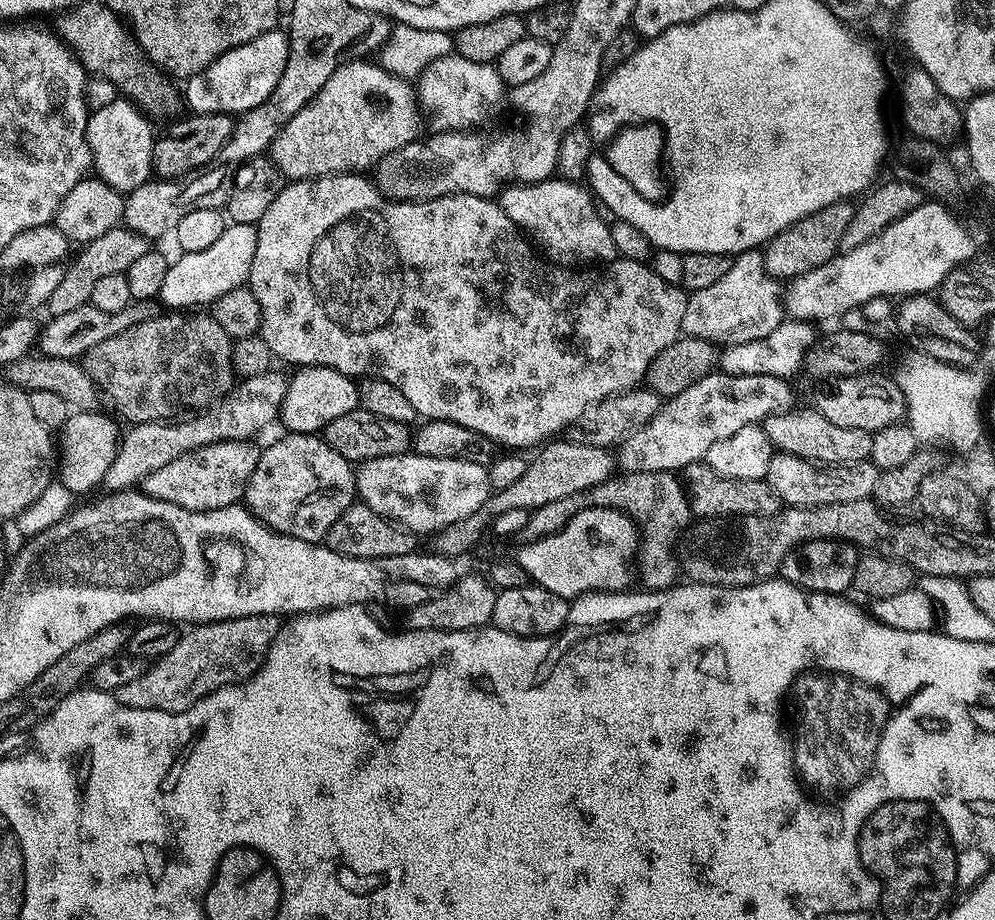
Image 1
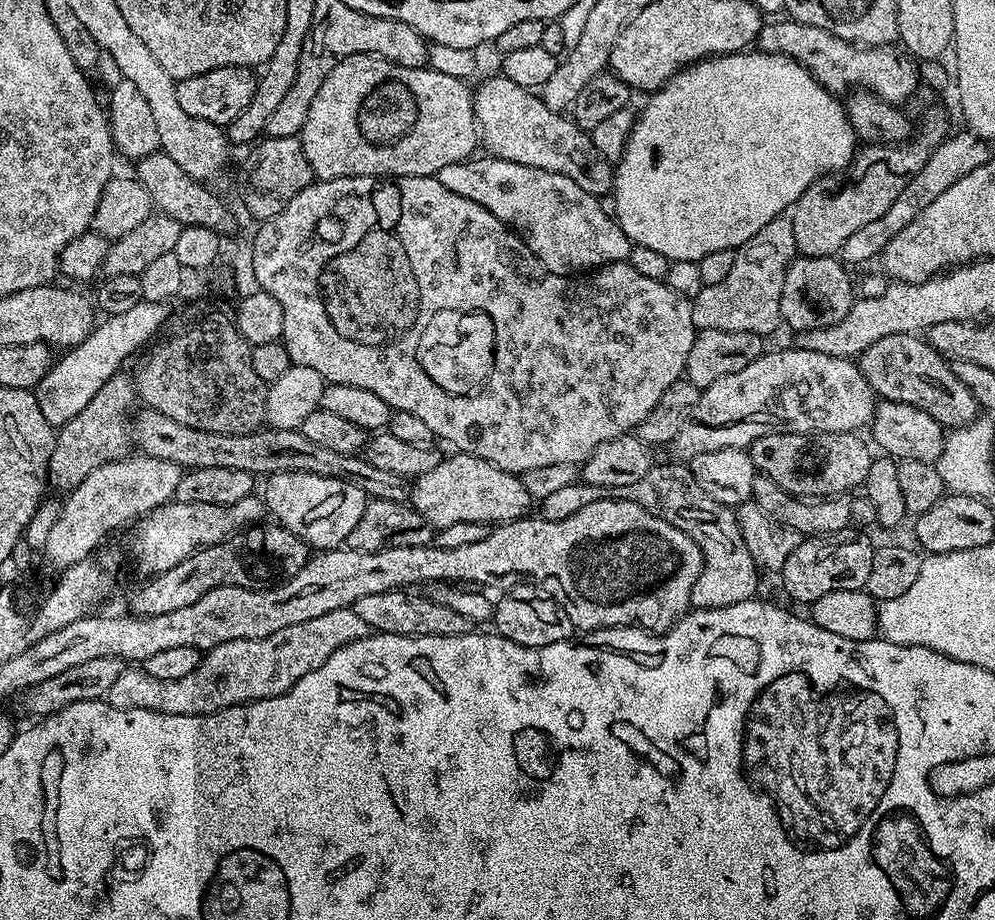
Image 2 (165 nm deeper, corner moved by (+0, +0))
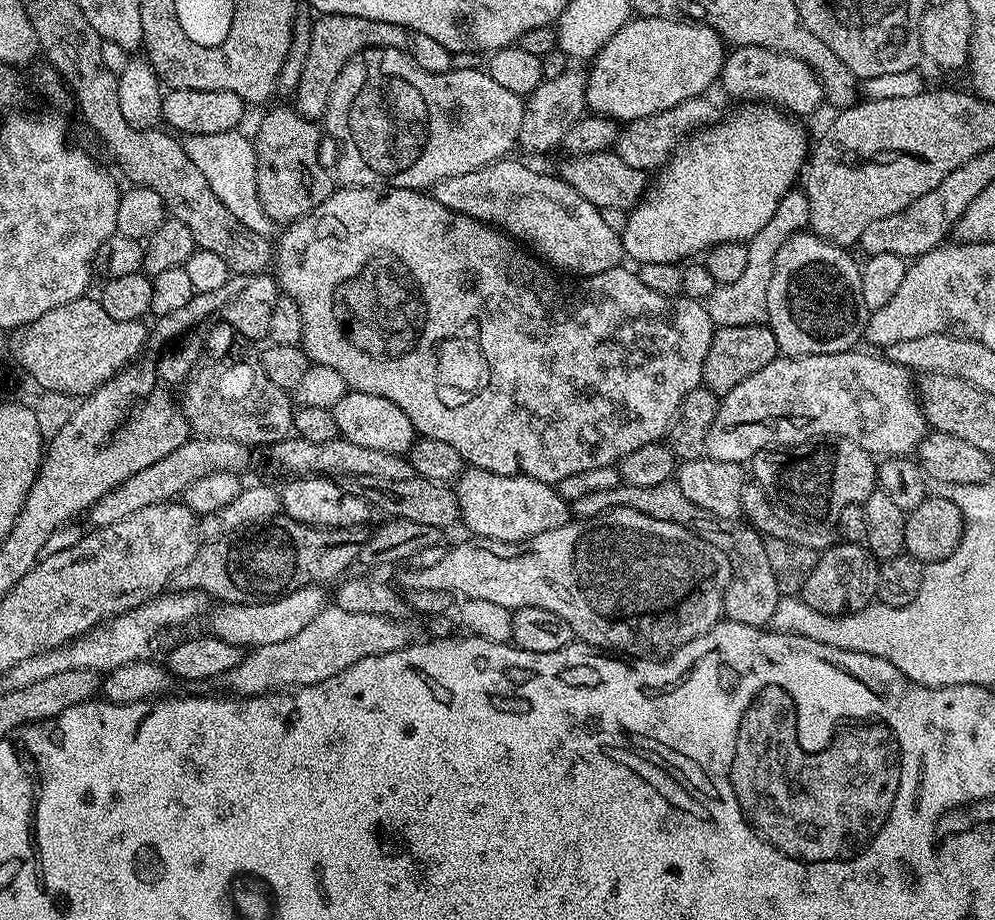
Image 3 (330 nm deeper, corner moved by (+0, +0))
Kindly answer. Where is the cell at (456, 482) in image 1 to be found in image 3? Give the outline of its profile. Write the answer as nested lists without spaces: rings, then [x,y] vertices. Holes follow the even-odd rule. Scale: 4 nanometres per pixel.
[[[469,467],[460,473],[454,484],[456,501],[460,507],[460,520],[469,528],[473,537],[482,540],[497,540],[517,544],[523,540],[534,538],[538,534],[546,534],[546,530],[558,530],[563,524],[569,523],[570,504],[563,500],[553,485],[538,482],[525,476],[503,476],[487,472],[481,468]]]

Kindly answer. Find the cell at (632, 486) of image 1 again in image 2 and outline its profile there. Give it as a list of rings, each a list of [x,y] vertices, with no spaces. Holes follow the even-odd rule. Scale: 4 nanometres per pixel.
[[[653,463],[652,469],[638,478],[638,482],[630,482],[630,486],[607,488],[606,486],[590,486],[577,482],[570,486],[562,486],[545,500],[539,501],[539,519],[550,522],[562,522],[562,518],[570,518],[570,514],[578,514],[582,506],[590,506],[590,502],[599,500],[629,500],[645,508],[650,514],[670,522],[682,534],[686,534],[697,544],[704,555],[704,569],[694,582],[692,591],[693,609],[721,608],[734,606],[734,602],[746,602],[757,595],[756,575],[758,569],[750,550],[746,550],[746,538],[742,538],[742,530],[736,521],[735,511],[722,502],[714,502],[702,486],[698,486],[694,474],[687,463],[660,464]]]

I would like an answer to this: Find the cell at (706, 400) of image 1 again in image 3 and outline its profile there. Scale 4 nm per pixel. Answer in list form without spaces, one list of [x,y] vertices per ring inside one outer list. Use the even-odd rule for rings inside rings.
[[[860,351],[813,356],[780,354],[774,362],[770,362],[770,366],[762,366],[762,370],[758,370],[758,374],[750,374],[746,382],[738,382],[734,390],[723,393],[710,434],[706,434],[704,451],[707,459],[744,464],[764,448],[806,444],[820,437],[849,440],[880,458],[911,457],[930,428],[914,387],[913,373],[883,355],[871,356]]]

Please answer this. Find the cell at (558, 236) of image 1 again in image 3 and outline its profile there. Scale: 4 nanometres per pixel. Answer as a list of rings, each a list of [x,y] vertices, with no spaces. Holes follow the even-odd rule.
[[[512,159],[495,160],[494,163],[482,166],[470,174],[442,178],[432,185],[430,194],[438,202],[442,202],[442,206],[458,214],[466,214],[470,218],[503,230],[521,245],[531,249],[541,261],[547,262],[553,269],[561,268],[564,271],[561,273],[571,274],[576,278],[587,278],[594,274],[602,274],[611,268],[621,267],[625,259],[624,241],[621,233],[610,230],[610,226],[602,218],[600,209],[586,202],[586,198],[582,198],[582,194],[578,194],[578,190],[574,190],[574,186],[560,179],[559,175],[547,176],[544,172],[535,172],[534,169]]]

